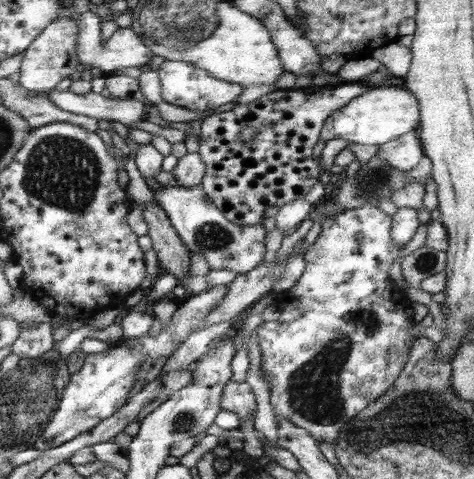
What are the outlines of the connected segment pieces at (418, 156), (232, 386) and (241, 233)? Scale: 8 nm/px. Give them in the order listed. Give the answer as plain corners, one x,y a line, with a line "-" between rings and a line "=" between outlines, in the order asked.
407,132
397,140
382,144
376,156
386,160
386,166
408,172
418,166
425,154
418,132
=
230,379
223,388
222,410
233,412
240,421
257,414
256,398
251,384
238,384
=
197,185
192,188
177,186
164,187
156,192
154,202
165,210
172,226
183,244
191,253
202,254
210,270
229,270
240,274
254,270
266,258
266,229
264,223
242,226
230,222
223,212
208,199
208,195

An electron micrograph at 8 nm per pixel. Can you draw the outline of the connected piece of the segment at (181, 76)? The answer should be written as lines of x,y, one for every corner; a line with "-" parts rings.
165,60
157,71
161,80
161,97
166,102
176,104
176,106
187,110
203,112
216,109
222,104
236,101
236,98
242,94
242,87
238,84
220,80
219,77
212,76
207,69
192,63

